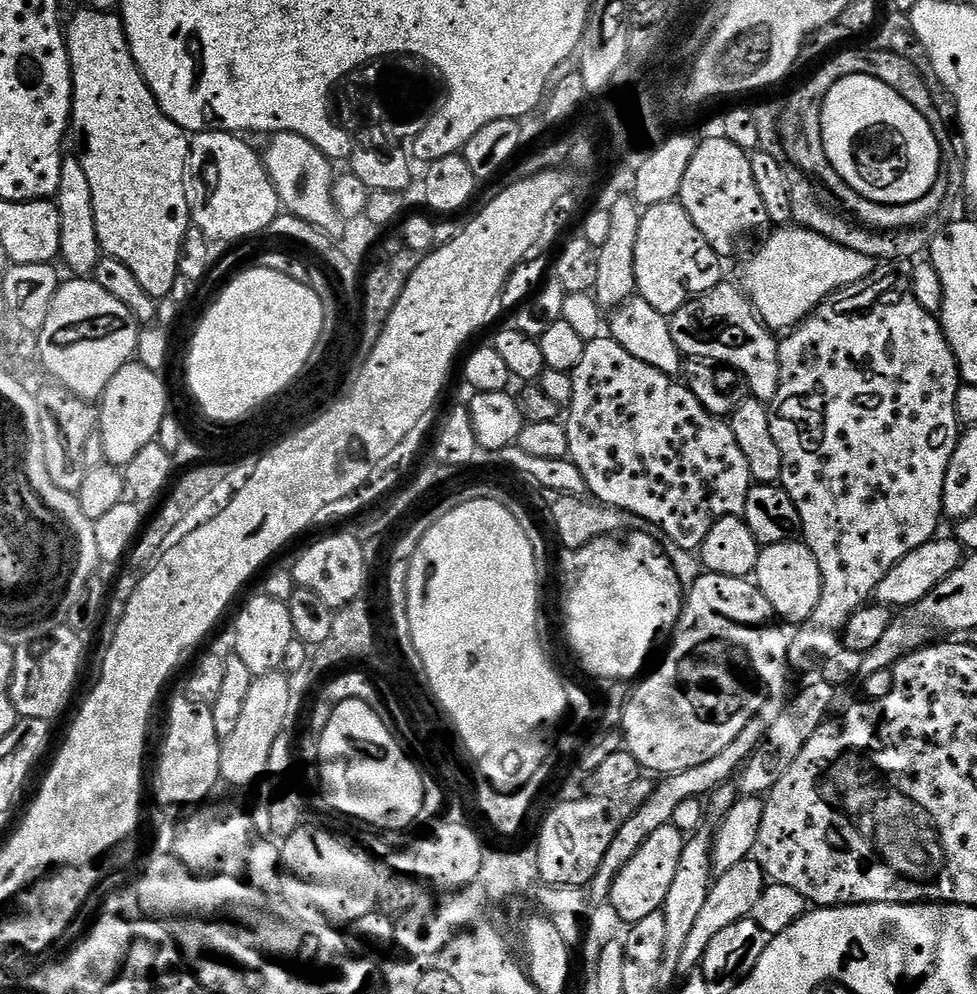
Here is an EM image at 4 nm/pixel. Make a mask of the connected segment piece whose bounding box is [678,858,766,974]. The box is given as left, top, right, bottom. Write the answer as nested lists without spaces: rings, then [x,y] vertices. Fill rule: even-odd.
[[[751,858],[738,862],[738,866],[730,866],[730,870],[719,873],[712,881],[712,889],[706,898],[702,910],[695,920],[694,926],[686,937],[686,946],[682,946],[682,958],[678,958],[678,973],[687,974],[697,971],[704,963],[706,946],[714,939],[714,934],[726,926],[734,926],[734,922],[747,920],[754,910],[754,902],[758,902],[758,894],[762,894],[766,877],[762,866]]]

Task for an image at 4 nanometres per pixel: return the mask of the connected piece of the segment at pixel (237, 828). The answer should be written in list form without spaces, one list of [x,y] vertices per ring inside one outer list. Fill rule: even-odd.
[[[207,801],[199,805],[188,817],[176,823],[168,822],[161,826],[160,834],[156,838],[155,848],[163,855],[170,855],[178,858],[197,875],[218,875],[246,879],[247,883],[255,888],[272,892],[279,885],[279,877],[282,869],[280,867],[281,847],[265,836],[255,834],[252,826],[251,815],[236,802],[214,802]]]

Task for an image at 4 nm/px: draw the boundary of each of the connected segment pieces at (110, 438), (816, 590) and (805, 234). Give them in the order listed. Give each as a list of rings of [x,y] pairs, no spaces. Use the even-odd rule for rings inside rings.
[[[129,362],[114,374],[114,378],[110,378],[110,386],[106,386],[98,400],[98,435],[107,463],[117,466],[128,464],[142,446],[159,437],[160,427],[170,408],[168,392],[158,377],[155,371],[144,368],[139,362]]]
[[[799,539],[761,547],[754,583],[766,602],[770,602],[773,613],[785,625],[799,626],[808,620],[810,614],[814,614],[814,606],[818,606],[818,598],[822,594],[822,574],[818,570],[818,558],[814,558],[814,554],[810,554],[810,550]]]
[[[780,226],[775,231],[776,233],[757,250],[756,256],[749,258],[748,265],[744,268],[744,284],[742,283],[744,295],[752,301],[757,316],[770,330],[795,328],[800,321],[807,320],[828,296],[835,296],[841,290],[851,289],[861,282],[867,281],[868,277],[873,275],[873,260],[854,250],[846,250],[842,246],[838,246],[838,242],[830,242],[830,238],[822,238],[822,234],[814,234],[814,230]]]

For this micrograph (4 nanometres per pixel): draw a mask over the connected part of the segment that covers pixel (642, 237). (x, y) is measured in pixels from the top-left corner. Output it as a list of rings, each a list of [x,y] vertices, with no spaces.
[[[678,202],[671,204],[655,204],[653,208],[643,209],[638,226],[638,246],[634,246],[634,274],[636,275],[636,291],[654,310],[671,318],[685,302],[693,296],[701,296],[709,292],[715,284],[721,283],[720,264],[722,258],[702,238],[702,230],[694,226],[690,214]]]

